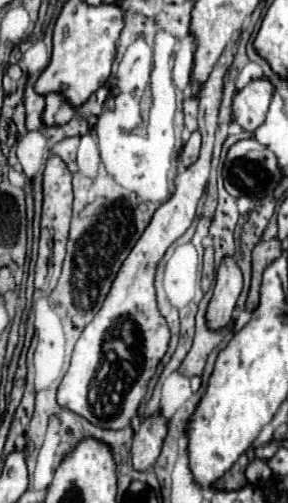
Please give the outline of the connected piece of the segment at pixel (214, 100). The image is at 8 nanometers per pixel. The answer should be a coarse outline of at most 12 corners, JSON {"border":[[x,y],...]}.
{"border":[[225,51],[199,93],[199,159],[83,329],[59,407],[131,423],[171,333],[155,269],[205,191]]}

